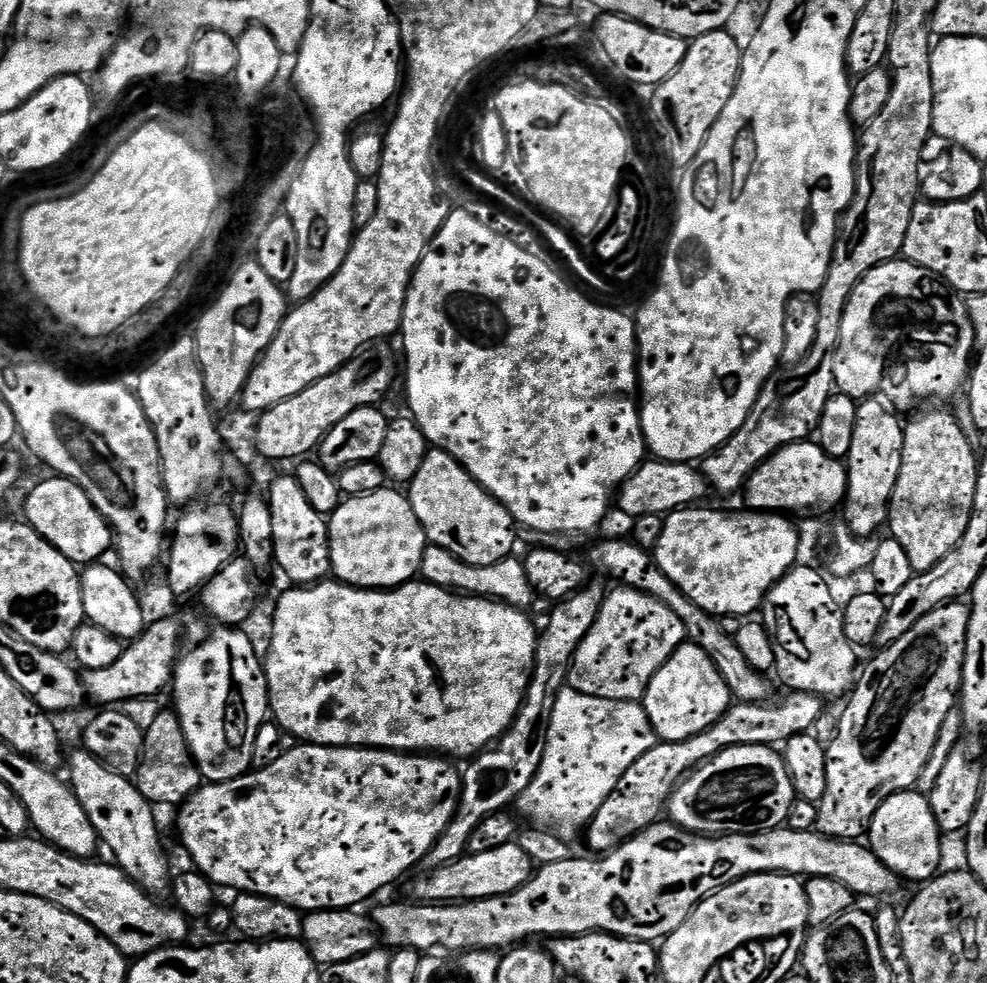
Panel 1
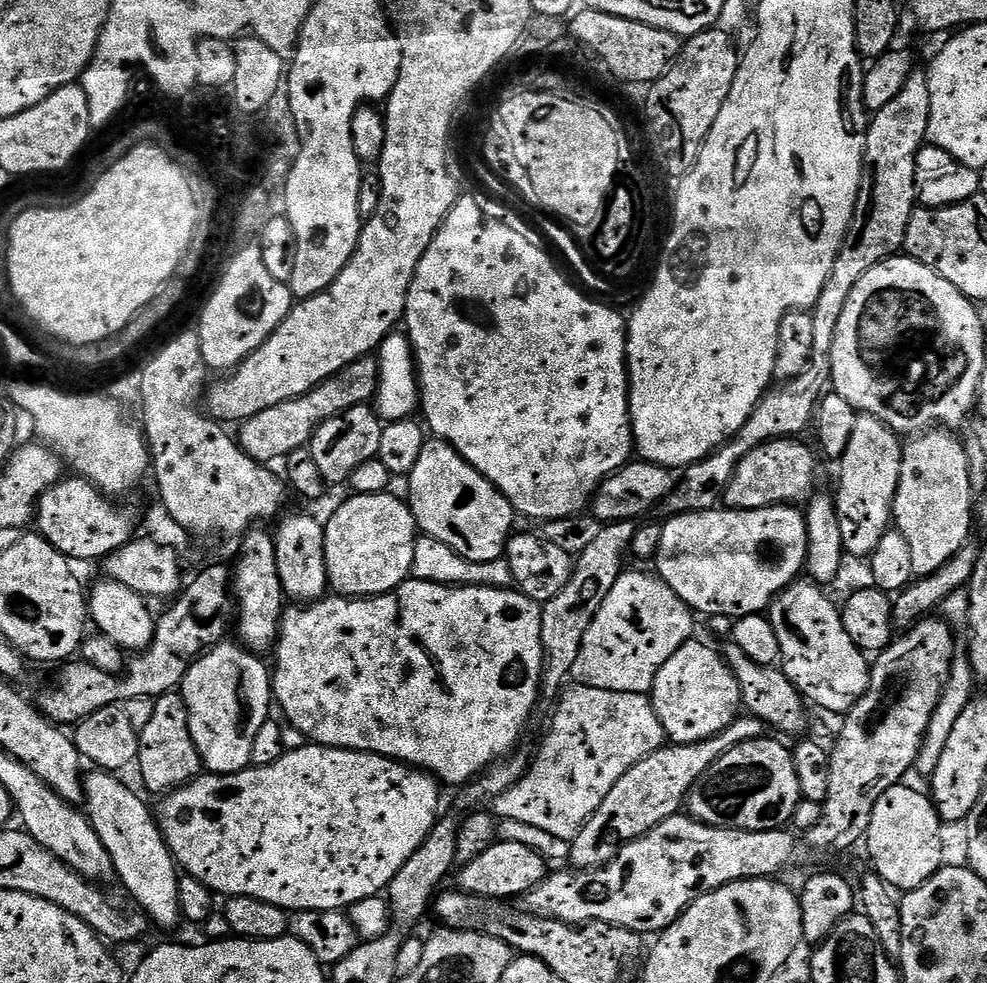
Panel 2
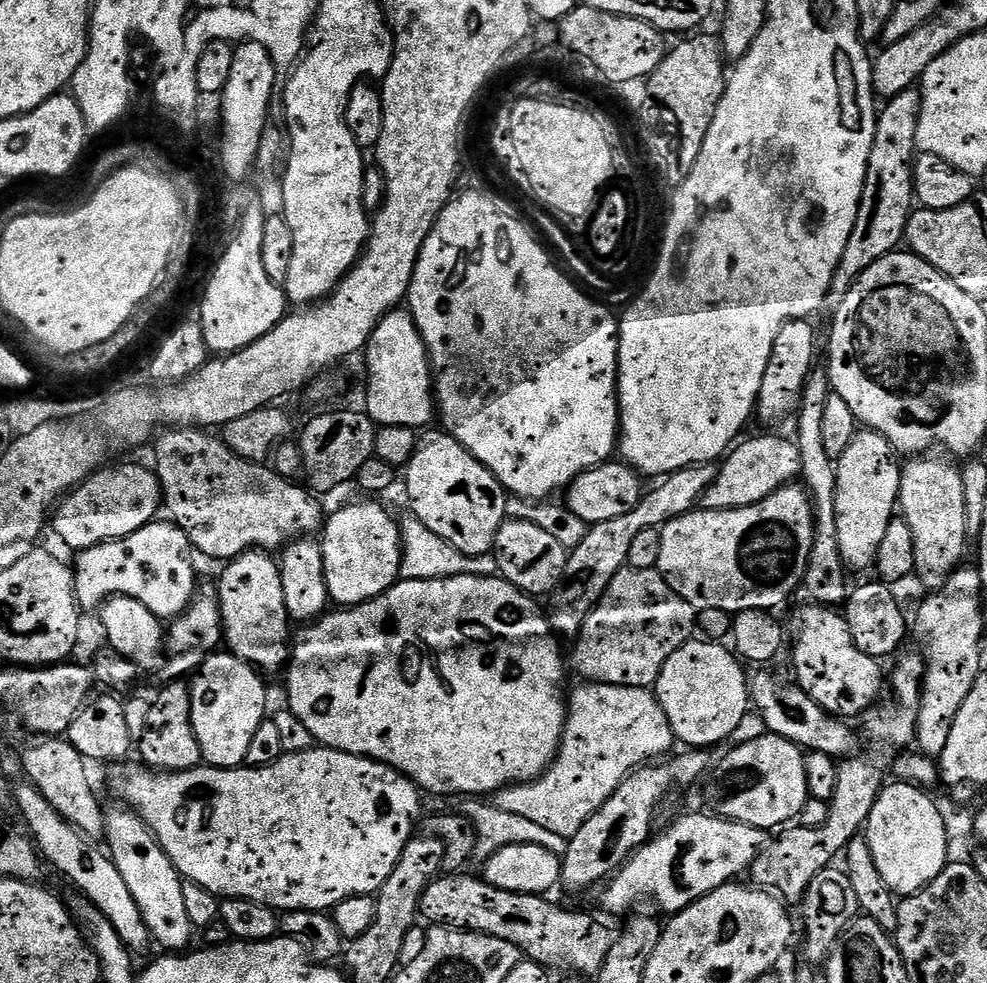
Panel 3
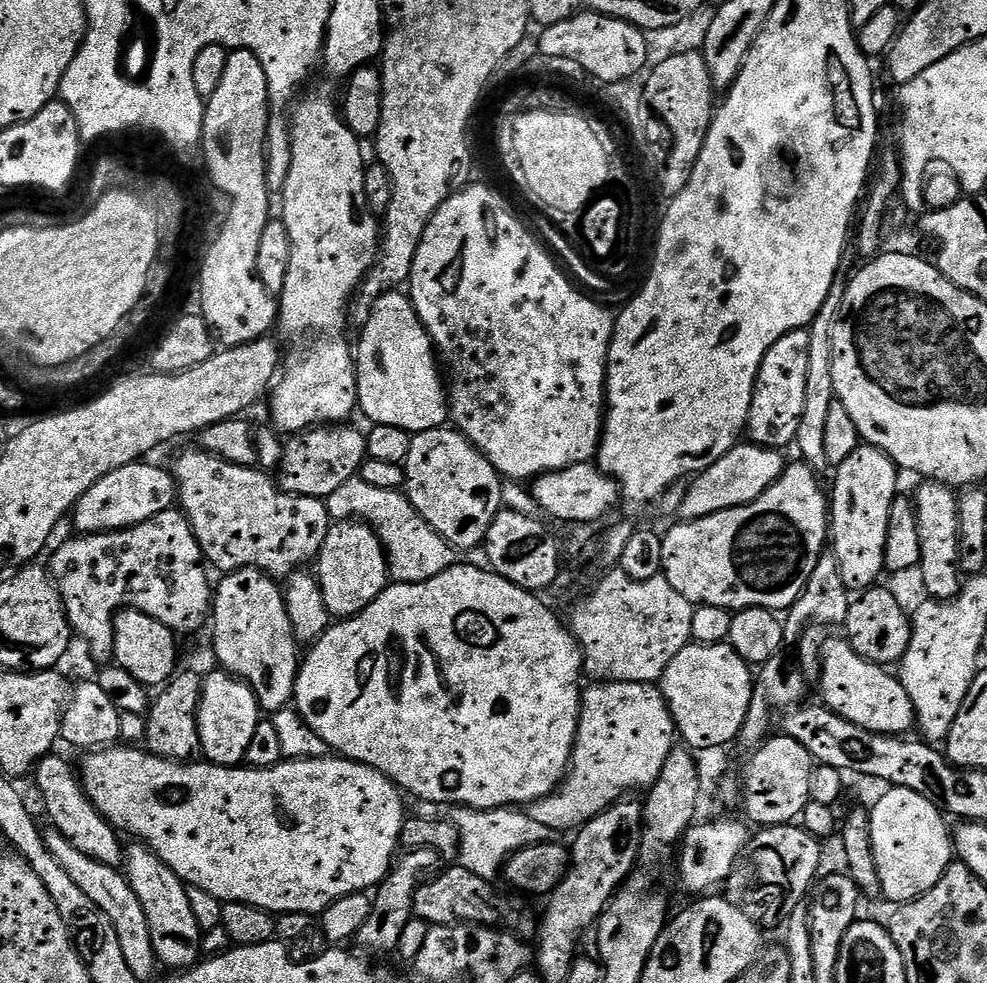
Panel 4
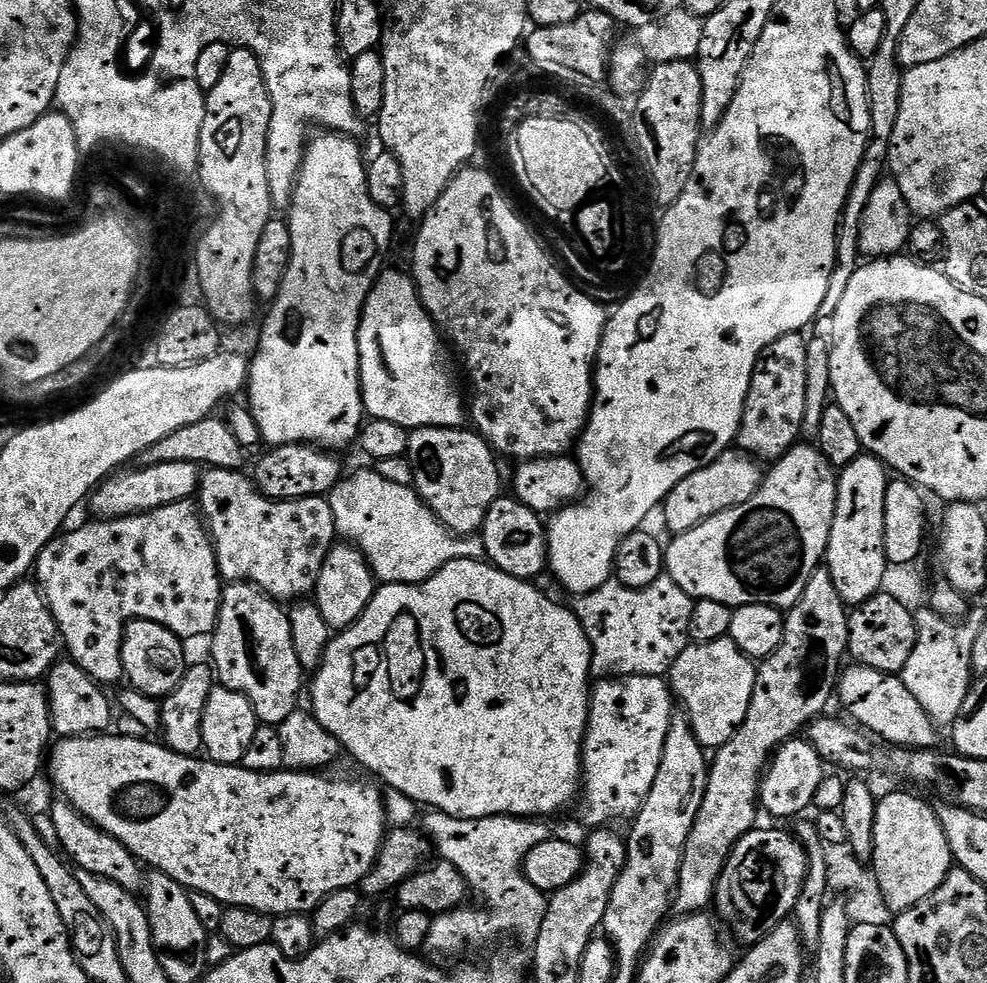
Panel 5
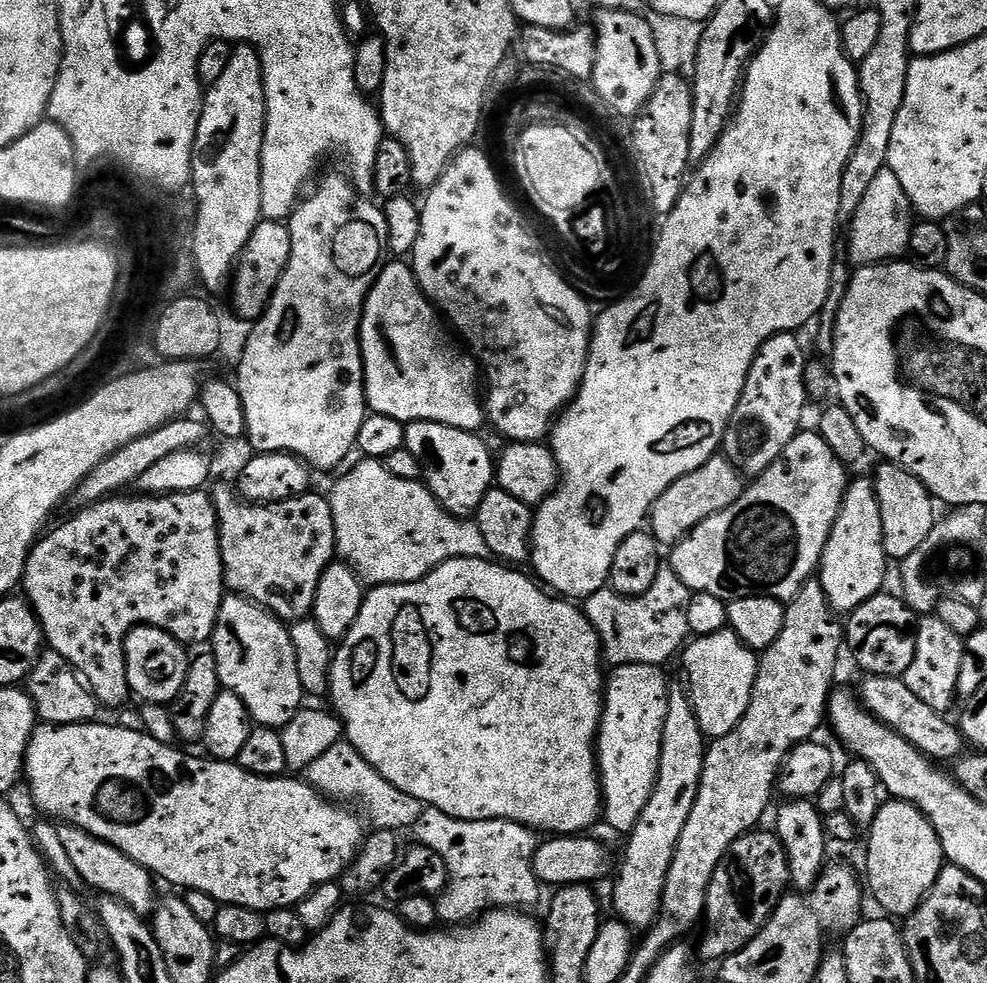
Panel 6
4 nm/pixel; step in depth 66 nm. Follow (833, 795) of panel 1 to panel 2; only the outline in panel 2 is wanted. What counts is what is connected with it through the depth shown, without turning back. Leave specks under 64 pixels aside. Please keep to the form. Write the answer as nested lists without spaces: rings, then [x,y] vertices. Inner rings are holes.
[[[925,618],[919,624],[912,625],[901,638],[892,643],[875,657],[870,671],[872,677],[868,683],[866,694],[843,717],[844,729],[836,740],[836,749],[831,749],[832,765],[830,766],[830,794],[824,801],[824,813],[818,826],[811,828],[806,834],[816,848],[829,848],[832,852],[844,852],[856,843],[863,841],[868,834],[870,818],[874,814],[874,806],[878,806],[878,798],[886,794],[895,784],[905,779],[904,775],[913,771],[916,759],[923,746],[927,727],[931,716],[939,704],[944,685],[951,674],[953,657],[958,652],[956,640],[952,637],[953,625],[943,618]]]

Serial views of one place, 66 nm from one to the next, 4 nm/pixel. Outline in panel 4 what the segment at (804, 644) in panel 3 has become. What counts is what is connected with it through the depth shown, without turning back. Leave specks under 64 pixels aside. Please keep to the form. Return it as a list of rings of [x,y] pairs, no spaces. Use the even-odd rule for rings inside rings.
[[[847,639],[832,640],[824,648],[824,665],[820,668],[820,692],[824,695],[823,703],[834,714],[854,722],[871,732],[880,732],[884,736],[900,736],[908,734],[912,726],[917,723],[918,713],[912,705],[911,698],[900,684],[895,675],[892,676],[887,667],[871,664],[866,658],[862,658],[848,645]]]

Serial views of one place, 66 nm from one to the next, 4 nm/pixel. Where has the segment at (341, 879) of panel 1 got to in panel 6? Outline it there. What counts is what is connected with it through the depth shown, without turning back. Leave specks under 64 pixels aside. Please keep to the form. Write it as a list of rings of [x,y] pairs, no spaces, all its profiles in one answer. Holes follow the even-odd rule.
[[[41,723],[36,733],[30,738],[28,752],[24,755],[23,779],[28,780],[28,788],[32,791],[32,800],[41,808],[45,817],[56,822],[73,824],[76,828],[94,834],[94,838],[102,838],[102,842],[110,842],[122,854],[126,854],[138,866],[142,866],[153,877],[165,880],[168,884],[177,884],[180,890],[202,890],[202,894],[210,894],[220,905],[233,904],[246,906],[255,912],[272,912],[276,908],[295,908],[318,886],[339,881],[346,869],[356,860],[357,854],[366,839],[366,831],[360,820],[352,812],[339,808],[335,799],[329,799],[313,788],[303,779],[288,780],[287,775],[259,776],[250,774],[240,767],[239,763],[226,760],[213,760],[200,756],[187,756],[179,752],[179,747],[163,744],[143,730],[135,732],[132,728],[119,728],[116,724],[45,724]]]

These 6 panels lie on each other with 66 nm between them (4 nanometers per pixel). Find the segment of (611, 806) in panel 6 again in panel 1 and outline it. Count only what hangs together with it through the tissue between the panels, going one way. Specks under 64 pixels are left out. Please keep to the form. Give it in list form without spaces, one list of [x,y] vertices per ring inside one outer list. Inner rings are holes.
[[[565,686],[558,694],[558,702],[554,702],[554,714],[550,714],[550,730],[546,738],[546,754],[542,754],[542,764],[538,766],[538,772],[534,774],[530,786],[526,790],[522,790],[522,794],[516,799],[515,811],[520,811],[532,823],[529,825],[535,826],[539,831],[554,834],[560,840],[575,841],[575,836],[579,832],[581,835],[594,818],[594,814],[598,814],[602,802],[606,802],[606,798],[610,798],[610,794],[618,786],[618,778],[622,778],[622,774],[626,774],[626,770],[630,770],[630,766],[634,766],[634,762],[638,762],[638,758],[642,758],[642,754],[646,754],[646,750],[650,750],[657,742],[656,731],[646,714],[643,703],[634,700],[594,698],[590,694],[582,694],[578,690],[574,690],[571,686]]]

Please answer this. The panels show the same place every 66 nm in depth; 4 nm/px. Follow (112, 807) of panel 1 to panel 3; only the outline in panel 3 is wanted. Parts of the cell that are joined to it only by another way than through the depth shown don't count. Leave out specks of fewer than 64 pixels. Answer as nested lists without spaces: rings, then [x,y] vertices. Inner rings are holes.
[[[115,806],[109,807],[104,818],[103,839],[110,853],[114,866],[118,866],[118,874],[122,874],[126,886],[134,902],[138,902],[138,910],[142,910],[142,918],[148,927],[149,937],[161,944],[168,954],[180,954],[191,949],[194,929],[190,917],[186,915],[186,901],[182,898],[184,880],[180,871],[172,865],[170,858],[156,841],[155,834],[146,826],[146,822],[131,809]]]

